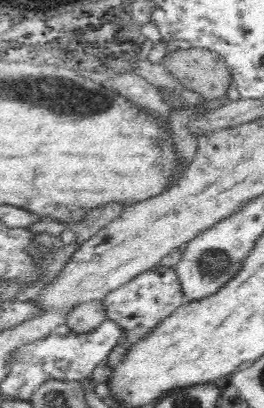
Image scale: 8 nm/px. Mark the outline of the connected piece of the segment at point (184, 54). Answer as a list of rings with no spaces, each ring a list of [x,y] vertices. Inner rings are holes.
[[[180,48],[173,51],[170,57],[166,57],[166,61],[163,61],[162,64],[166,70],[179,79],[182,87],[202,94],[206,101],[224,97],[233,79],[230,67],[222,60],[222,57],[219,57],[218,53],[211,49]]]

